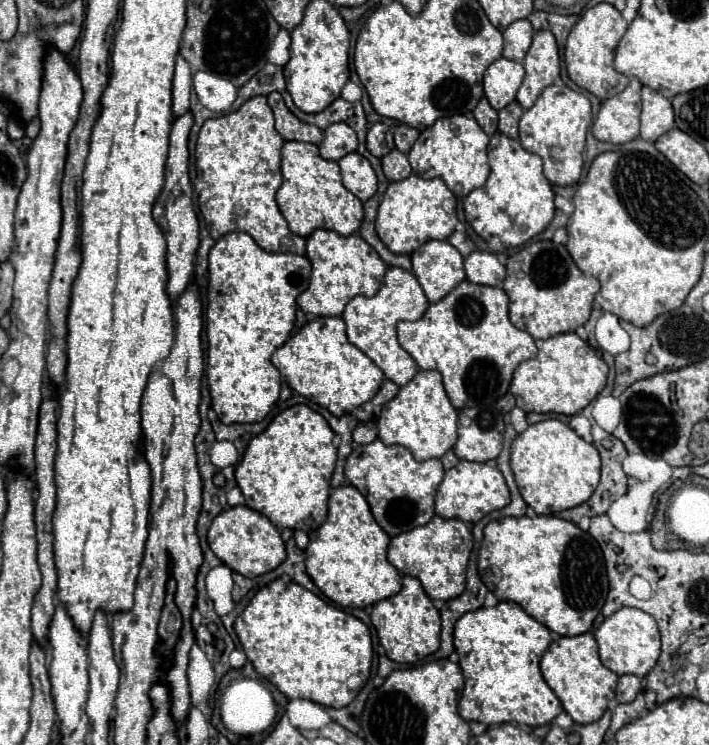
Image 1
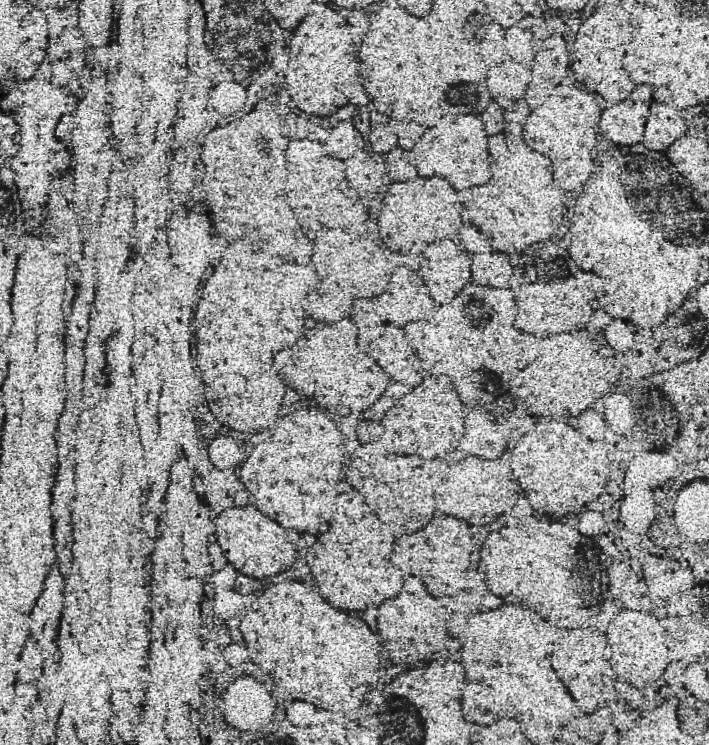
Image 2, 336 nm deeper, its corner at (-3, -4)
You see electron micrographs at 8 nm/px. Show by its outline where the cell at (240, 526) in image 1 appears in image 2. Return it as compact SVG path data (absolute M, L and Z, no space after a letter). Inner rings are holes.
M252 506L244 508L228 508L214 522L216 542L222 548L228 562L244 576L252 580L260 580L266 576L274 576L286 572L296 562L296 552L292 544L286 540L284 530L274 522L256 512Z

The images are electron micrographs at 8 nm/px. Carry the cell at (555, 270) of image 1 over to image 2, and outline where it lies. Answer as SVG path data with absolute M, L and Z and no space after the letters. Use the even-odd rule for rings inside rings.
M556 244L528 248L516 256L516 268L510 280L510 290L518 305L514 326L534 337L552 337L556 332L582 330L588 326L588 318L594 312L591 303L597 300L600 284L602 280L586 274L564 248Z

